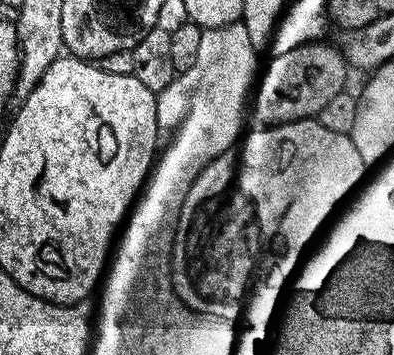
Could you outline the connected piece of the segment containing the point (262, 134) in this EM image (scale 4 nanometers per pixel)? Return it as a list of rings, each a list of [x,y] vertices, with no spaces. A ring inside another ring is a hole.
[[[308,120],[305,122],[293,122],[290,126],[273,126],[259,129],[263,130],[255,130],[251,135],[248,133],[234,148],[214,158],[199,173],[197,180],[193,180],[193,184],[185,196],[183,205],[177,211],[179,227],[176,230],[174,227],[173,230],[173,249],[170,251],[170,254],[172,254],[169,273],[172,280],[175,281],[177,296],[190,310],[195,311],[196,314],[202,314],[209,318],[218,318],[221,322],[238,324],[240,327],[242,327],[241,325],[248,326],[249,329],[263,334],[278,320],[279,313],[283,310],[283,301],[290,294],[307,294],[310,292],[311,280],[313,281],[313,262],[311,257],[317,243],[324,237],[325,231],[323,232],[323,229],[334,220],[335,213],[362,186],[364,189],[365,183],[369,178],[369,167],[365,159],[361,156],[361,152],[357,152],[354,141],[348,135],[338,134],[329,128],[325,128],[322,121]]]

